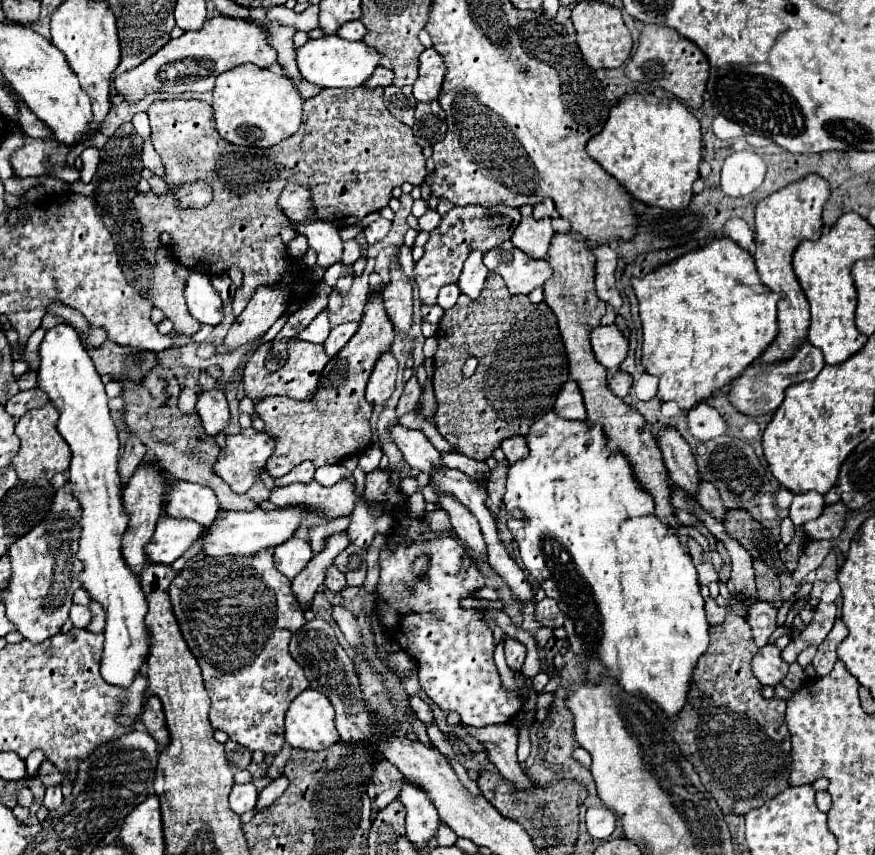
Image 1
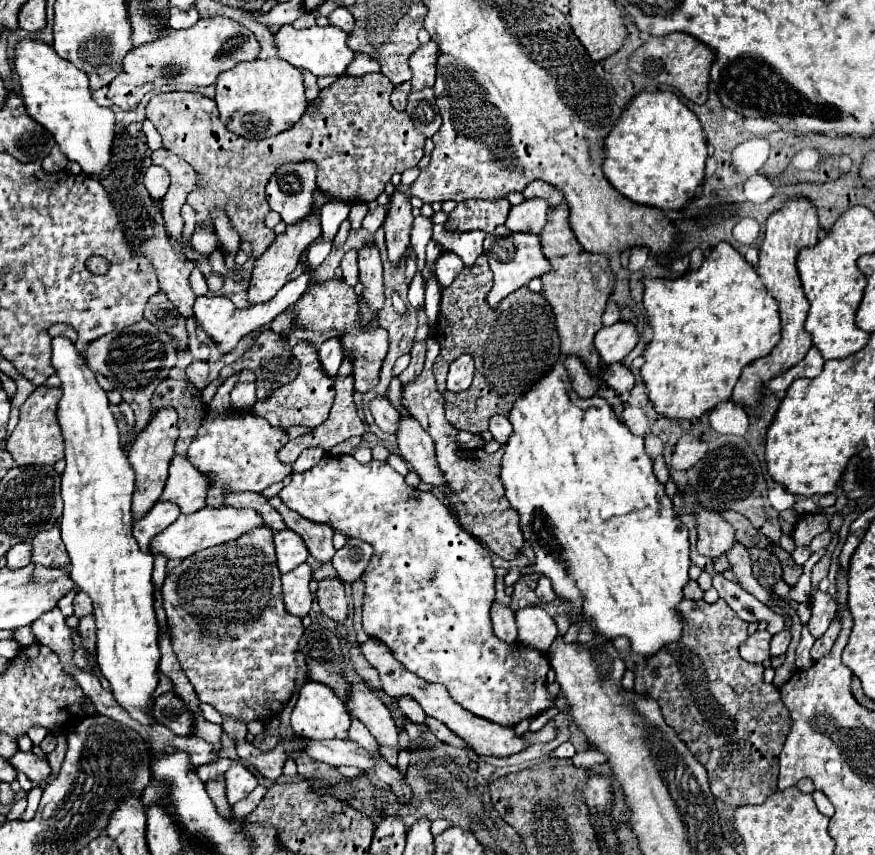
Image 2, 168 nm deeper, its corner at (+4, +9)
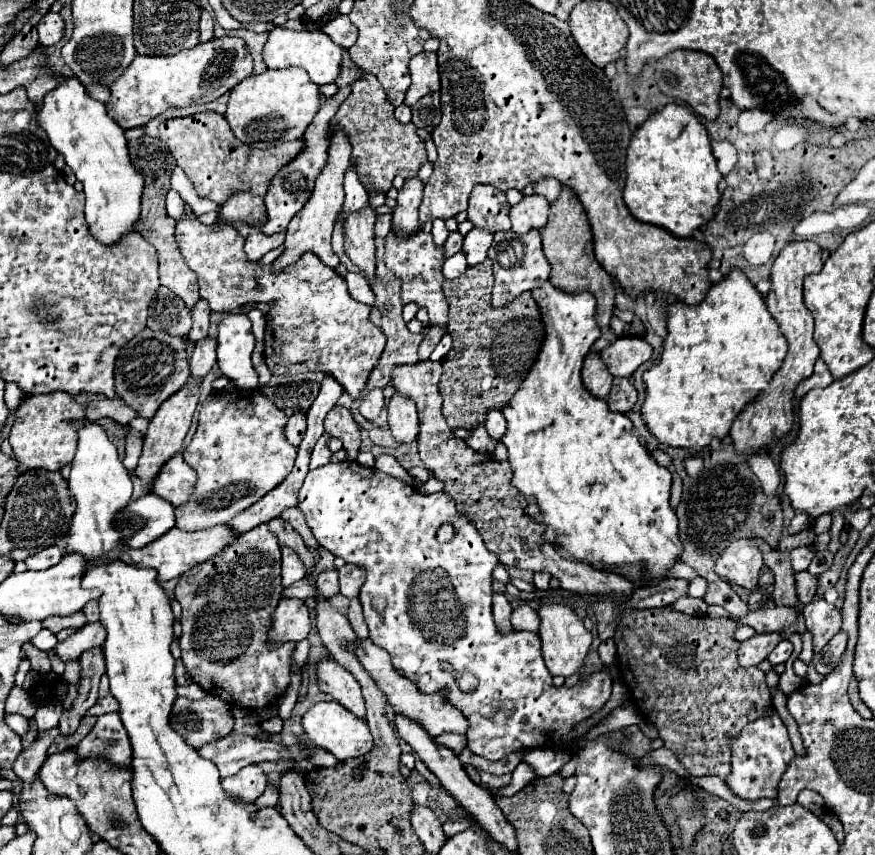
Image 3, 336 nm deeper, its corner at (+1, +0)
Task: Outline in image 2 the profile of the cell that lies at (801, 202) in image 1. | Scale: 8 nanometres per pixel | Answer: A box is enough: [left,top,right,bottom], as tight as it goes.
[732,198,820,408]

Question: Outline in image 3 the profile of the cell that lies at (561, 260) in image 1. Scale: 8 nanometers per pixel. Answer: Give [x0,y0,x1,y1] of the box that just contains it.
[541,187,617,353]

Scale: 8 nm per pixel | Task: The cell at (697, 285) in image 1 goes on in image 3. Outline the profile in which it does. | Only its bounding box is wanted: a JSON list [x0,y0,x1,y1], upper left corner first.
[641,267,787,453]

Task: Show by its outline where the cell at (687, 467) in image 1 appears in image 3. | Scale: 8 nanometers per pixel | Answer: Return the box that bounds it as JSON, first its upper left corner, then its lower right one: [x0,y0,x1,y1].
[715,539,763,589]

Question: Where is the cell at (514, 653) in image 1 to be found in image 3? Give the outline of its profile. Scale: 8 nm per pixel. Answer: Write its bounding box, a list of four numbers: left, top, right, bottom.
[493,593,513,635]

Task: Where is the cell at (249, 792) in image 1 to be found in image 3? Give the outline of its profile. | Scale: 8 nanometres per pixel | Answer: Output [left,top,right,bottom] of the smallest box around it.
[221,765,267,803]

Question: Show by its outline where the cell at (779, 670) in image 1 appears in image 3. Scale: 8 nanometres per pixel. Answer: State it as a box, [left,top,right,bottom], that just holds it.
[739,633,781,667]

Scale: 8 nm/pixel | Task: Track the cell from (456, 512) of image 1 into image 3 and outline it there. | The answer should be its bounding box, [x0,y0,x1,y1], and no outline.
[387,393,419,445]

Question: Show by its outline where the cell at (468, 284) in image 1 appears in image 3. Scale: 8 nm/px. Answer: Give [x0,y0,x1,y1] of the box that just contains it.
[463,229,493,265]

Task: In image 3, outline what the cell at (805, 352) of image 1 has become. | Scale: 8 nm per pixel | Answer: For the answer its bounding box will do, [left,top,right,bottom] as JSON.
[793,359,833,403]

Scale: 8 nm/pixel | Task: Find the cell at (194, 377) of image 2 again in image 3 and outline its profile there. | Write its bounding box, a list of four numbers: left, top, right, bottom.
[191,337,215,379]

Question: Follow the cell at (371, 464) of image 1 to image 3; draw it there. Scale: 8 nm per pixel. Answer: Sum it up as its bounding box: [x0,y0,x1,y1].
[375,455,415,487]

